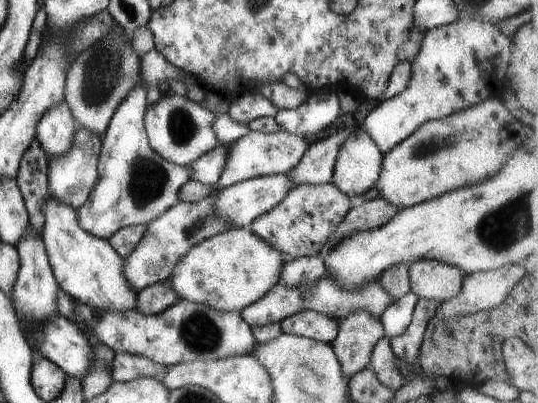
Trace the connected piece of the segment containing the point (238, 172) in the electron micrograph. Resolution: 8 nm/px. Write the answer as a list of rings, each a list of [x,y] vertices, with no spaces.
[[[255,125],[245,137],[235,139],[233,143],[229,144],[227,163],[225,163],[221,177],[215,186],[226,188],[257,177],[287,173],[299,163],[301,157],[305,155],[305,151],[309,149],[309,145],[310,143],[305,141],[304,137],[289,133],[282,128],[271,133],[265,133]]]

